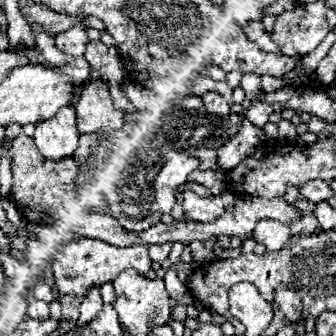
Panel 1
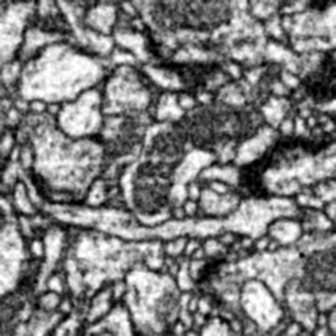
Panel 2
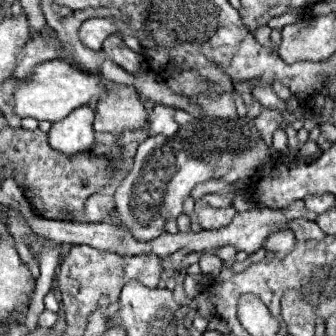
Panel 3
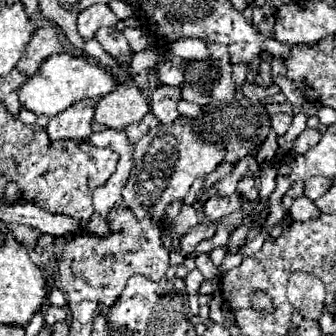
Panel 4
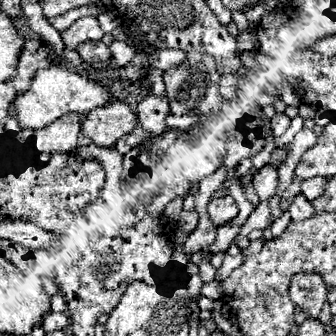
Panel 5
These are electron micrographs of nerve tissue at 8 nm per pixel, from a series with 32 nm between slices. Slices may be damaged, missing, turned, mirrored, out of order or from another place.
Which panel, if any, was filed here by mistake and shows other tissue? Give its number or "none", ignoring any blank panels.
none

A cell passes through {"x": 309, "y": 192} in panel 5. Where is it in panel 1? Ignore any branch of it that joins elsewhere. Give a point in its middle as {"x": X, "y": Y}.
{"x": 318, "y": 190}

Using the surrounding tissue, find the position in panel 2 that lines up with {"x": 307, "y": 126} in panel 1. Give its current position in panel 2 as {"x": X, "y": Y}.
{"x": 324, "y": 124}

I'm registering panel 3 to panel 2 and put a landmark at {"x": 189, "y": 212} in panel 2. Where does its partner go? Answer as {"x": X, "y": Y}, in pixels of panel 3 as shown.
{"x": 183, "y": 226}

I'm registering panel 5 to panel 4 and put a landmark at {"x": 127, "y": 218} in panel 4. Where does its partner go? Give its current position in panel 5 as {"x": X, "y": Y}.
{"x": 125, "y": 220}

